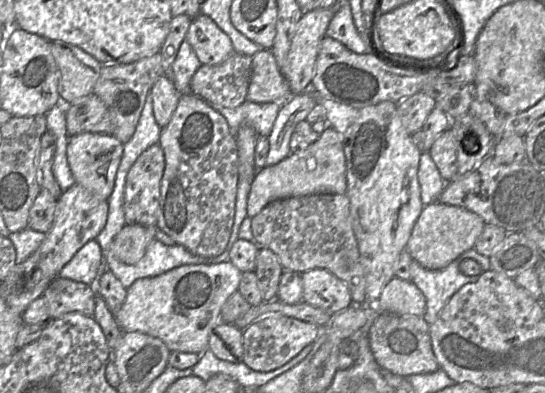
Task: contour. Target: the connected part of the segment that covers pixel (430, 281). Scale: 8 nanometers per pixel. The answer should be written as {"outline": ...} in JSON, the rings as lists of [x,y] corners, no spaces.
{"outline":[[[474,247],[463,252],[448,266],[439,270],[426,269],[416,260],[411,260],[410,280],[421,290],[426,299],[423,319],[429,326],[437,320],[447,301],[462,286],[476,281],[476,276],[466,276],[459,269],[460,262],[465,258],[478,262],[482,271],[491,269],[489,257],[479,254]]]}

